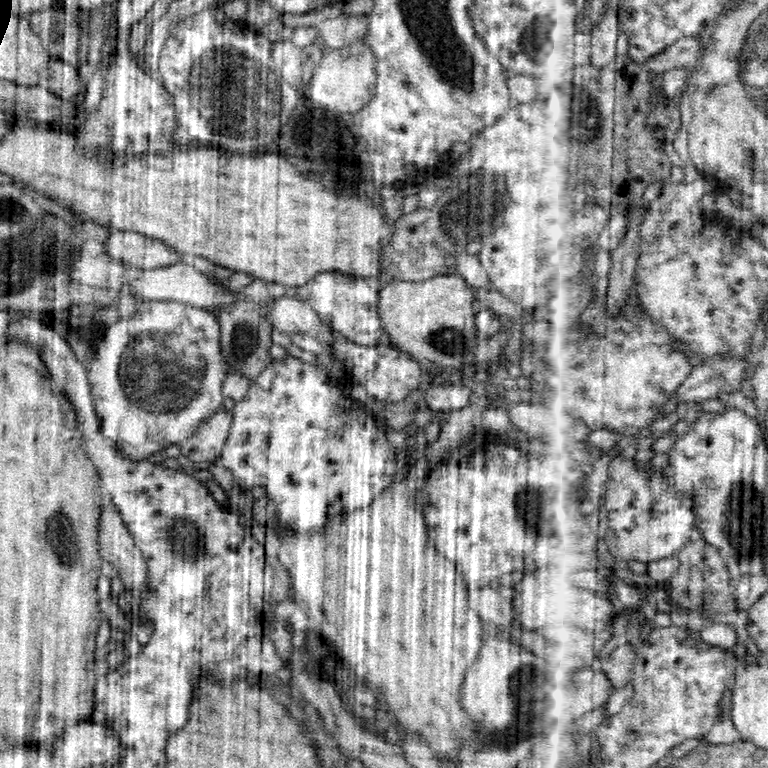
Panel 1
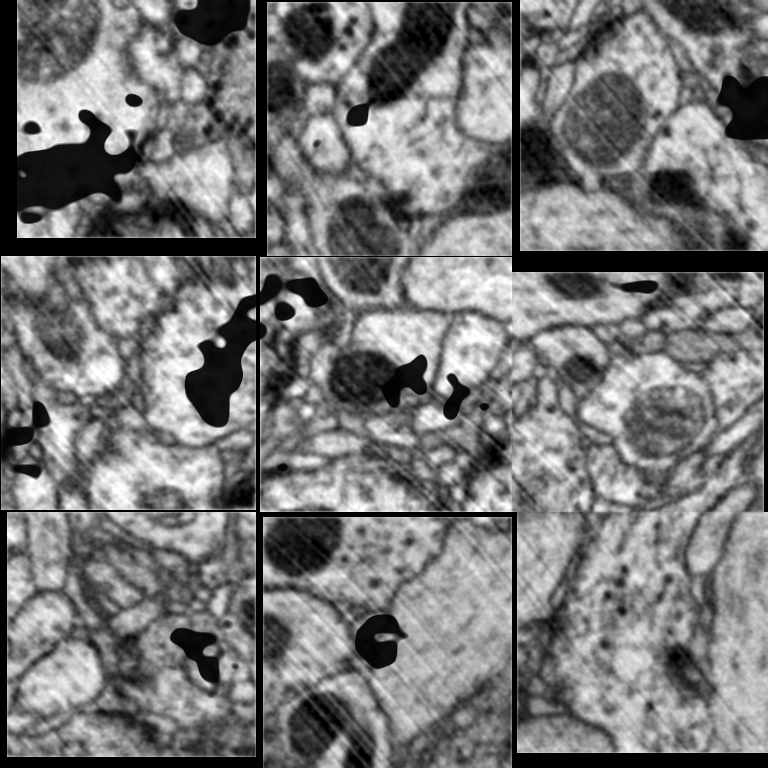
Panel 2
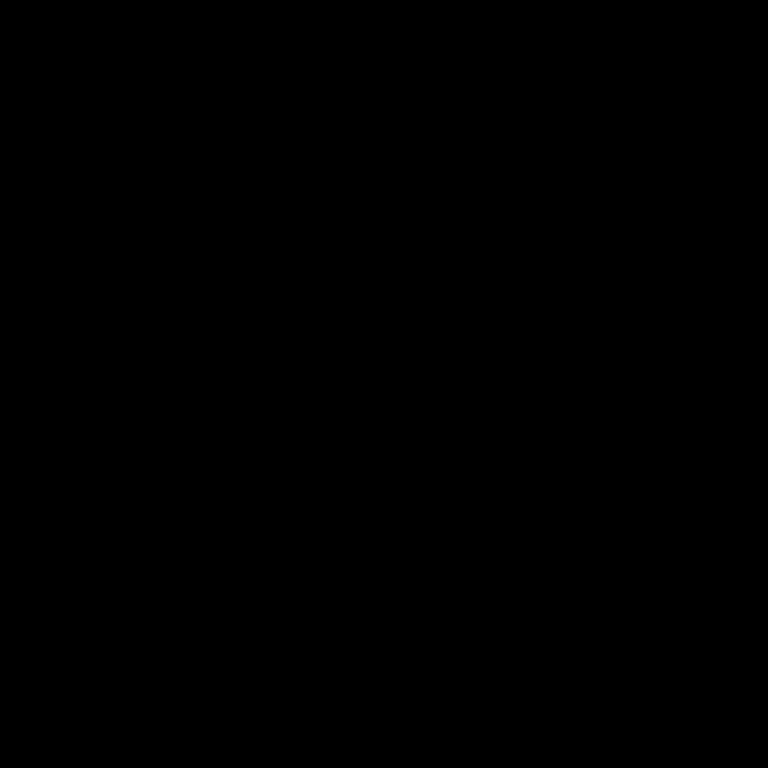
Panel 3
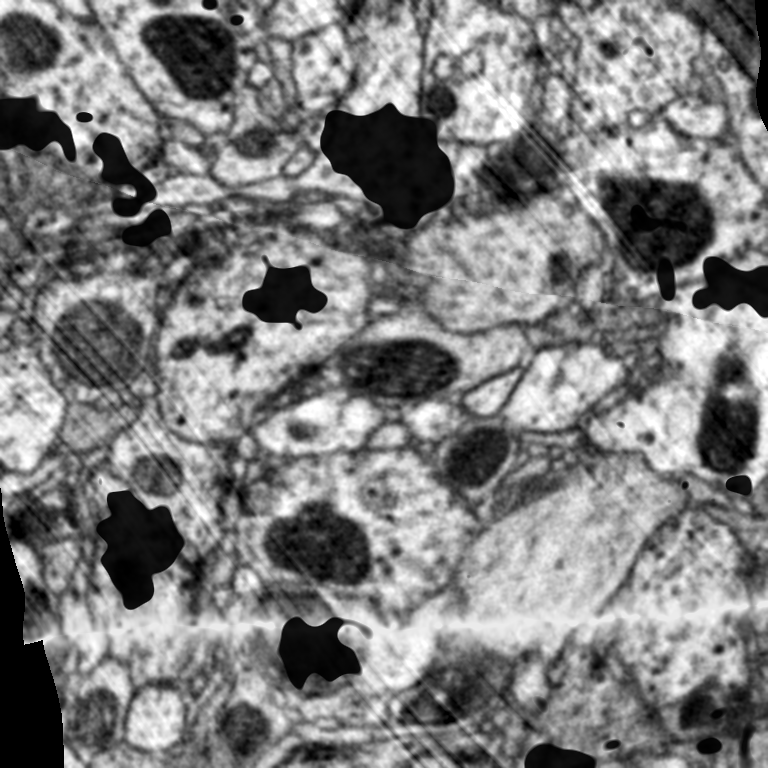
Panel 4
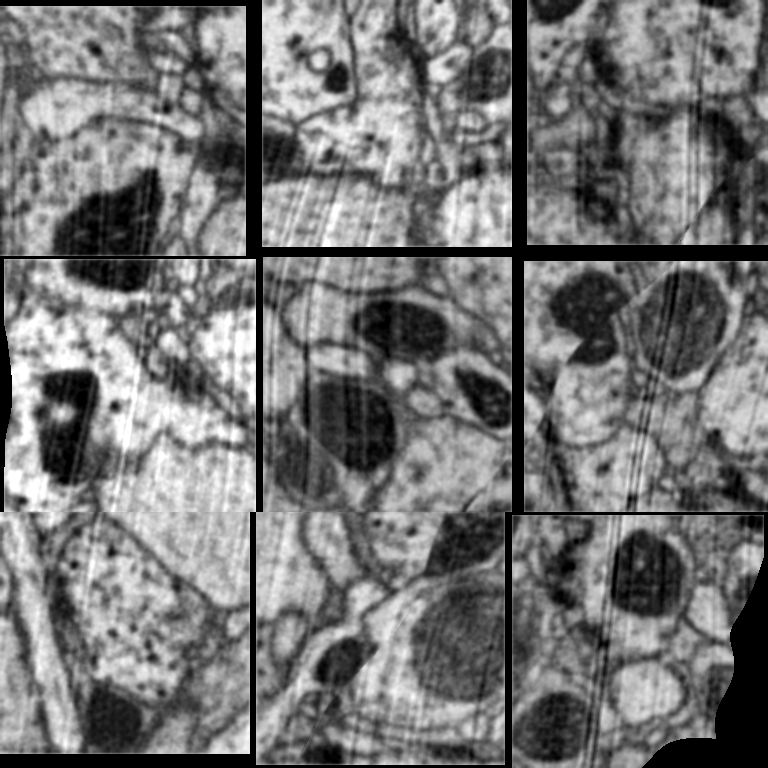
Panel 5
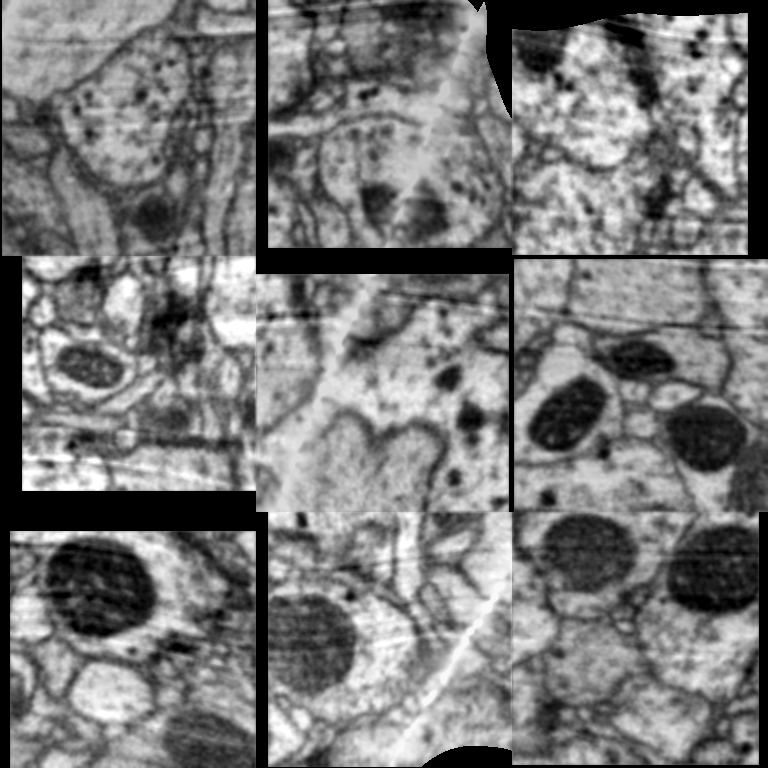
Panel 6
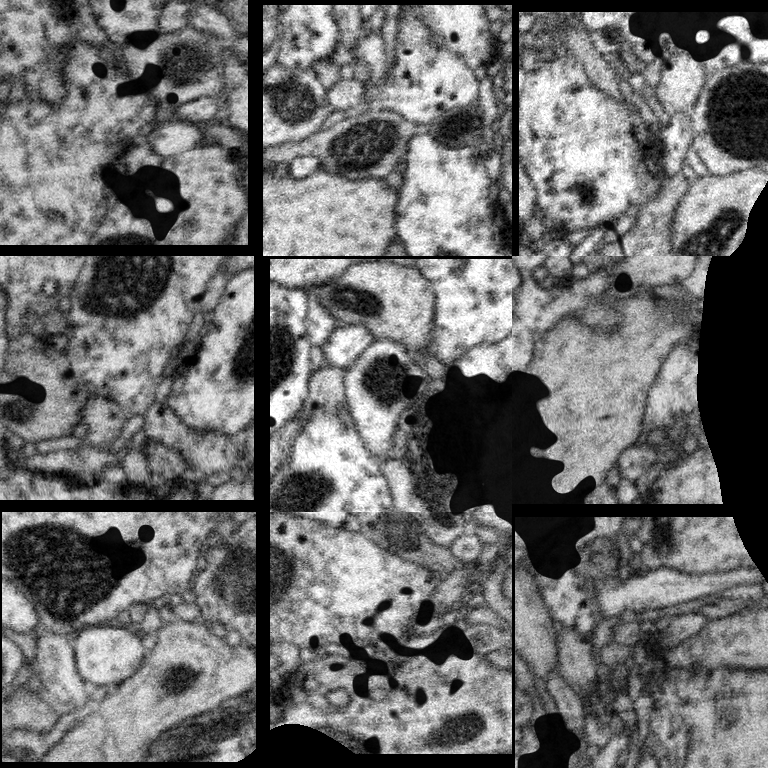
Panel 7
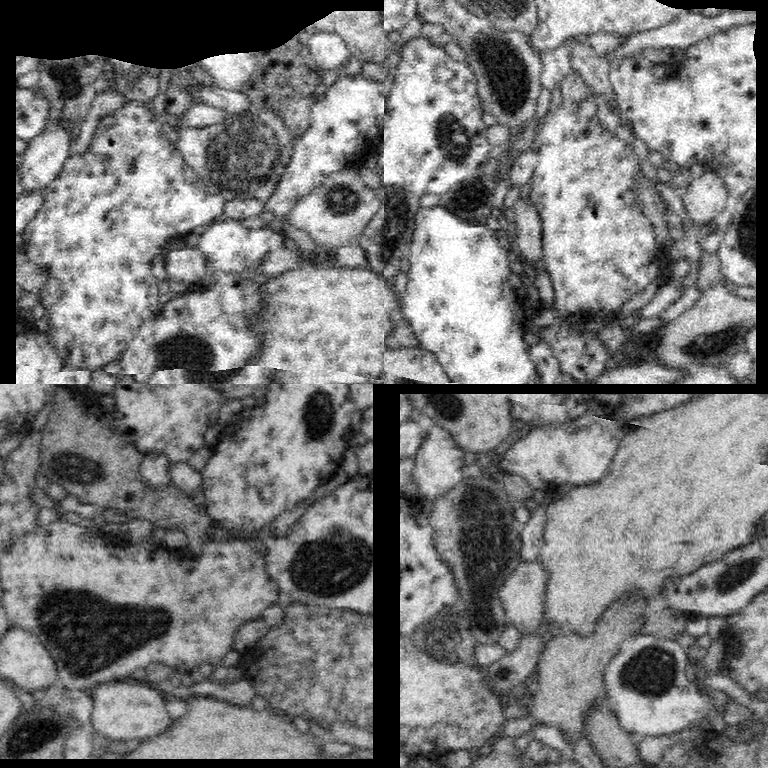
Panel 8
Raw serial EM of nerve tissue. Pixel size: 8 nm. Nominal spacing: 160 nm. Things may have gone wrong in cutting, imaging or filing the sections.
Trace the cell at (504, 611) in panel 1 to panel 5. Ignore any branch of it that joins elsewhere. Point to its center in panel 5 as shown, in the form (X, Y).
(323, 535)

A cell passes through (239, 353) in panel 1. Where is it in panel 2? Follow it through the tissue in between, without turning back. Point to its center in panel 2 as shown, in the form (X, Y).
(578, 354)

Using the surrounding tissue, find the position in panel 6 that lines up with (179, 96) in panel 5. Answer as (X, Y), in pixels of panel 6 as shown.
(329, 99)

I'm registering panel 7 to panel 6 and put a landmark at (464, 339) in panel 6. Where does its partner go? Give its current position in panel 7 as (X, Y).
(652, 271)

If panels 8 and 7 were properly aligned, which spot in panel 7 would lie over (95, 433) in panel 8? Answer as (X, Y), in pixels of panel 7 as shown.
(55, 373)

